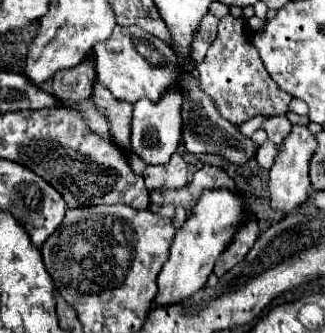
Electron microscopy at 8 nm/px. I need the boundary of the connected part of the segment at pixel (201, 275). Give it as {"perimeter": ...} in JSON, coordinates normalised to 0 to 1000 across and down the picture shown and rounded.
{"perimeter":[[[702,568],[628,574],[603,622],[591,628],[591,646],[572,658],[572,670],[529,724],[523,778],[505,790],[486,826],[486,880],[474,892],[480,916],[511,922],[554,910],[591,892],[622,862],[634,862],[634,844],[652,826],[671,766],[689,754],[708,712],[726,700],[726,682],[738,676],[751,640],[757,640],[757,616]]]}

